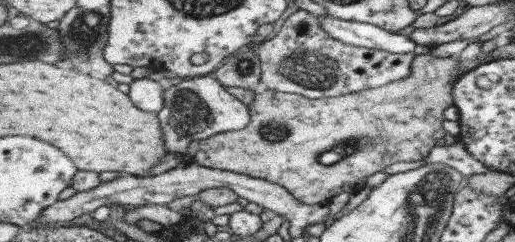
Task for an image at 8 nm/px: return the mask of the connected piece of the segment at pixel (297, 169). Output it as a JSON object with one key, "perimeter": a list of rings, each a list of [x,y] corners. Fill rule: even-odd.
{"perimeter":[[[422,50],[414,58],[412,67],[409,79],[337,97],[309,98],[263,88],[250,105],[252,120],[249,126],[193,141],[184,161],[277,182],[305,204],[327,204],[332,197],[343,192],[352,195],[367,177],[393,163],[429,157],[439,139],[447,135],[443,123],[445,111],[454,105],[452,84],[459,77],[459,57],[433,57]]]}

